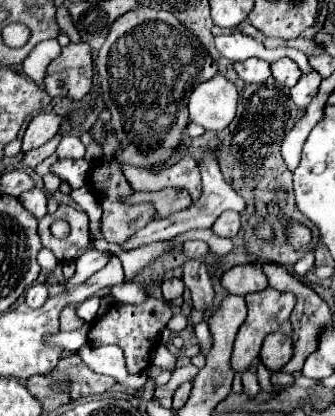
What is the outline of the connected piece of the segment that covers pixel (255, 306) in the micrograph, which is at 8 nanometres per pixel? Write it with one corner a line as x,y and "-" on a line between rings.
265,288
263,292
255,292
249,294
247,298
247,318
243,322
243,326
239,328
235,346
233,346
233,358
231,358
231,366
233,370
247,370
251,366
251,362
259,356
261,350
261,342
267,334
271,332
283,332
283,334
291,334
291,310
295,306
295,296
291,292
279,292
275,288

